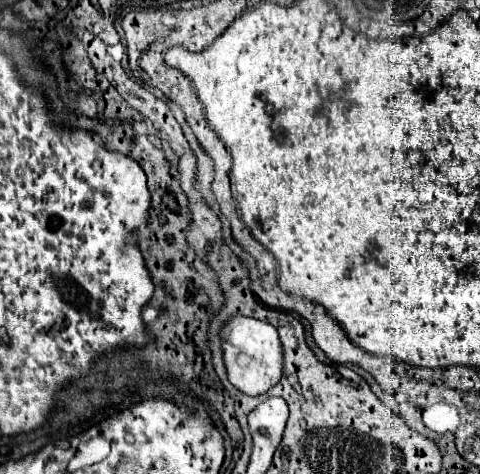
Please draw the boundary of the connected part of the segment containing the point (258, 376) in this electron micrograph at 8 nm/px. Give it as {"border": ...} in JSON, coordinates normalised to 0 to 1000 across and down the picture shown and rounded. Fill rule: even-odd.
{"border":[[[481,667],[481,675],[460,692],[460,738],[465,764],[473,776],[477,806],[506,831],[535,835],[560,823],[573,806],[581,806],[581,789],[590,785],[590,743],[581,730],[577,692],[560,679],[544,679],[515,667]]]}

